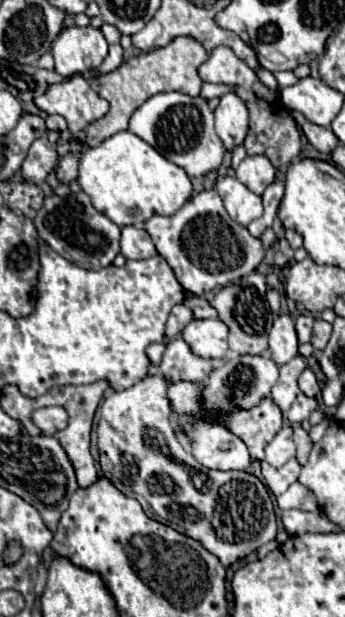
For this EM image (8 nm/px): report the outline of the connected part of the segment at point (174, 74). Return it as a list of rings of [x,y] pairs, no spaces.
[[[175,37],[169,45],[165,45],[161,49],[155,49],[155,51],[141,53],[137,57],[131,57],[119,69],[93,79],[91,87],[97,91],[99,97],[109,101],[111,109],[105,117],[101,117],[101,119],[97,119],[97,121],[93,121],[85,127],[85,133],[87,133],[85,143],[89,147],[97,147],[107,137],[111,137],[119,131],[125,131],[131,113],[155,93],[181,91],[181,93],[187,93],[191,97],[199,95],[201,77],[197,75],[197,67],[205,59],[207,59],[207,51],[203,49],[203,45],[199,45],[199,41],[195,41],[193,37]]]

